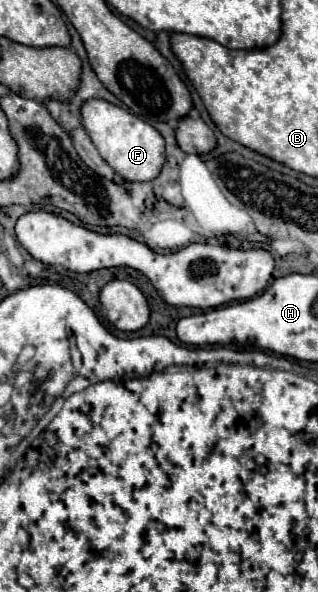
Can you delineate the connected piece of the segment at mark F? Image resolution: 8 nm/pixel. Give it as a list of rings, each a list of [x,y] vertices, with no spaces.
[[[88,100],[82,106],[82,126],[100,156],[108,162],[108,166],[112,166],[112,170],[116,170],[116,174],[120,174],[120,178],[128,182],[150,182],[158,178],[166,162],[166,142],[154,126],[140,120],[130,110],[106,100]]]

